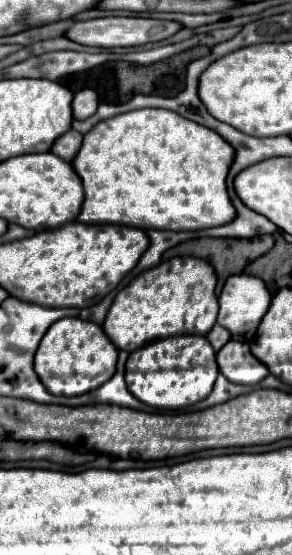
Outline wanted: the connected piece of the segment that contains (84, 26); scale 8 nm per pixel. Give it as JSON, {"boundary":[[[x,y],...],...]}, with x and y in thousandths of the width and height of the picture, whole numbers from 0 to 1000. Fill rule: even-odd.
{"boundary":[[[356,31],[356,34],[301,34],[301,38],[260,38],[233,49],[219,59],[226,70],[308,81],[308,85],[466,85],[500,77],[534,77],[555,70],[589,67],[610,52],[623,52],[616,41],[596,38],[548,38],[548,34],[493,34],[493,31]]]}

